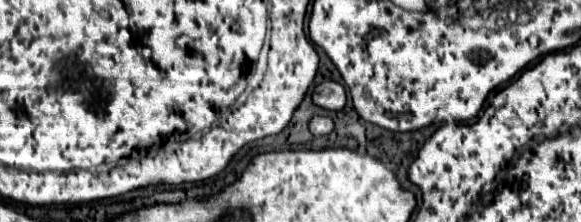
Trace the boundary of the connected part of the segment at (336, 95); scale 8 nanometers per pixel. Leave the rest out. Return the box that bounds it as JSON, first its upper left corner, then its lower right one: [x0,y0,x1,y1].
[312,80,346,112]

